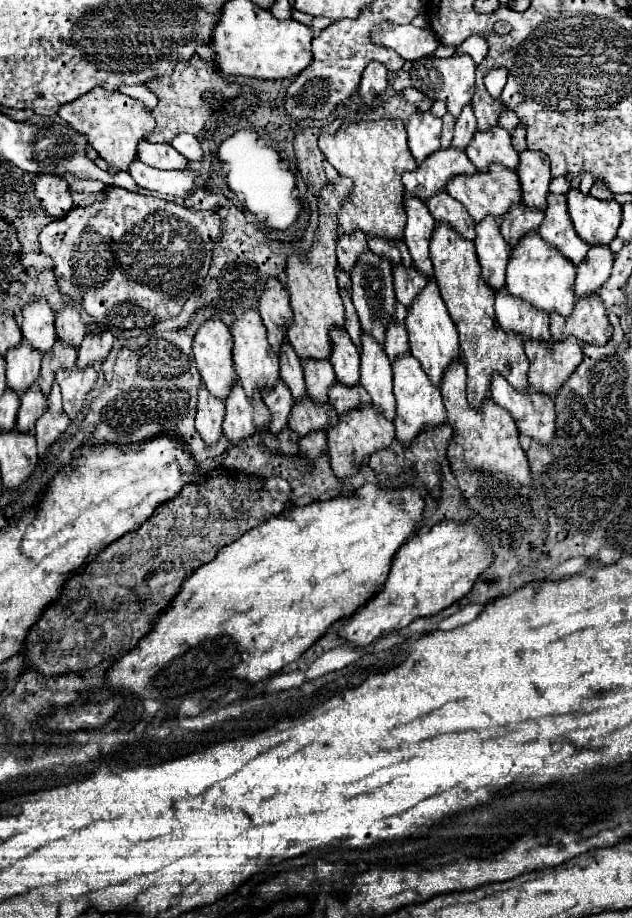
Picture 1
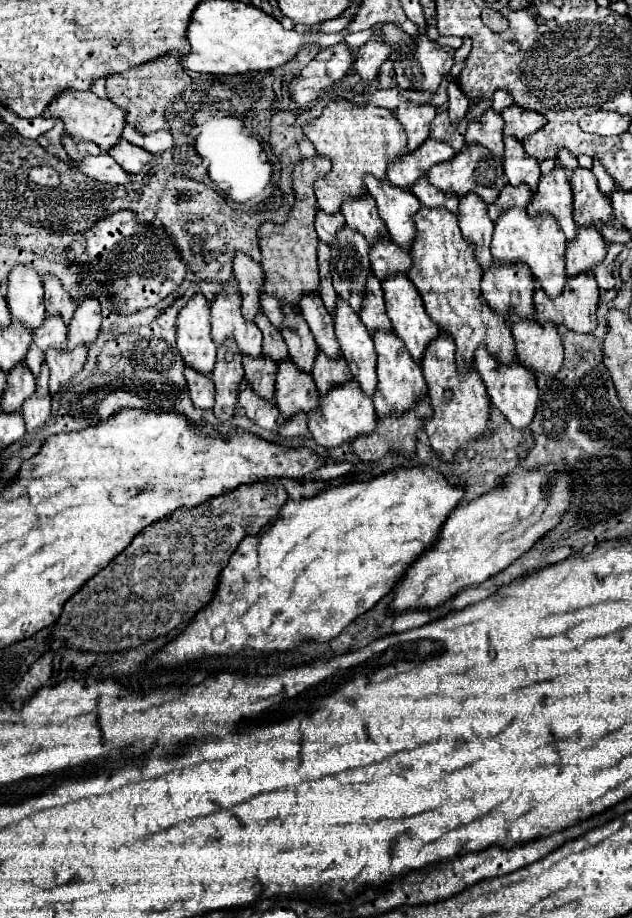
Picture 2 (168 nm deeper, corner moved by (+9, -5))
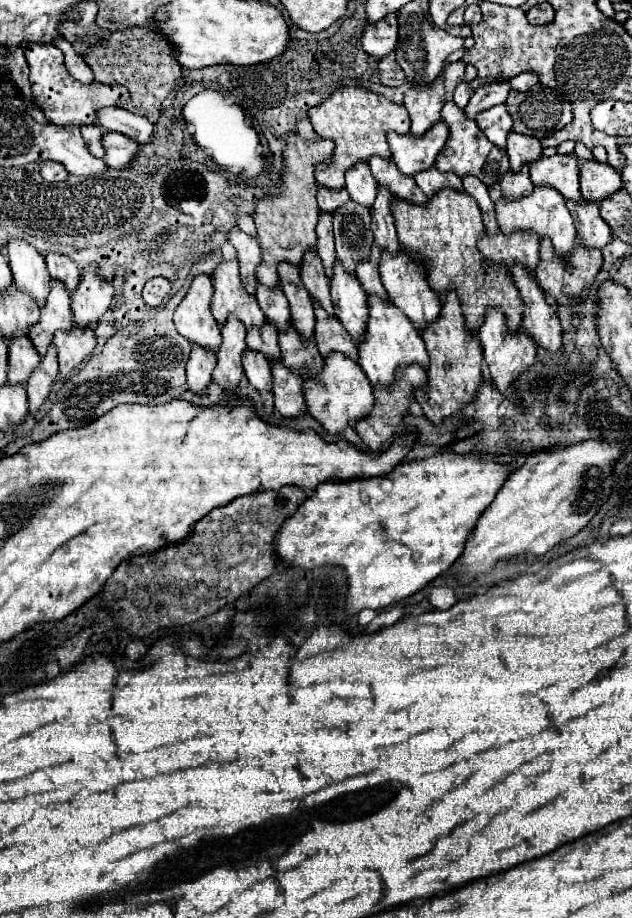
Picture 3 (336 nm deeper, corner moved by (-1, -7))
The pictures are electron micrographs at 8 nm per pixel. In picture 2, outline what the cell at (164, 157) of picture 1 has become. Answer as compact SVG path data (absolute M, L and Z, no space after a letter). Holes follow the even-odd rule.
M121 139L121 145L115 145L109 155L129 173L139 173L145 165L155 161L155 155L145 149L137 149L137 145L129 145L125 139Z

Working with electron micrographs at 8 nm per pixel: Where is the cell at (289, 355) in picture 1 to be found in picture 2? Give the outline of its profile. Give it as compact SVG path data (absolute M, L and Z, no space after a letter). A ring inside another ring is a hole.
M259 313L255 317L255 325L263 333L263 353L265 353L265 357L269 357L275 363L281 363L281 361L289 359L287 357L287 345L281 337L281 331L273 329L273 325L269 325L269 319L263 313Z

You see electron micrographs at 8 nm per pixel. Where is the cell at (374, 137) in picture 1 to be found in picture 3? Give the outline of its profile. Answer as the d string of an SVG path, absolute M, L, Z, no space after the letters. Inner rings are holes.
M341 87L333 91L323 103L309 109L309 117L317 135L335 141L335 155L331 155L327 163L319 163L315 167L317 183L327 189L345 187L345 171L361 159L369 159L373 155L389 159L391 151L387 145L387 129L397 133L409 131L409 113L403 105L363 87Z

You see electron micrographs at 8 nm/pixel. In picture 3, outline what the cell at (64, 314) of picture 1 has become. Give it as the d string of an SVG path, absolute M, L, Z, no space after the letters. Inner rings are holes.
M49 251L45 255L45 259L47 259L47 267L49 267L49 273L53 279L63 281L69 291L73 291L79 285L81 275L79 275L79 267L73 259L69 259L63 253L55 253L55 251Z

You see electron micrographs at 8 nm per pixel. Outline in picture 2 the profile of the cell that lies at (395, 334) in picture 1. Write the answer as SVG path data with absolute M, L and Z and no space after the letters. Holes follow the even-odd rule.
M375 275L367 279L367 297L361 309L361 321L365 323L369 333L375 331L391 331L391 321L385 313L385 297L381 289L381 281Z

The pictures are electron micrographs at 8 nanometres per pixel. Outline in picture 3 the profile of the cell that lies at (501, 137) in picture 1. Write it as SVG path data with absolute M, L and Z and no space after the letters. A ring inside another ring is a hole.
M495 105L495 107L489 107L489 109L481 111L475 117L475 121L491 143L495 143L497 147L507 145L507 133L511 131L513 121L511 121L505 105Z

